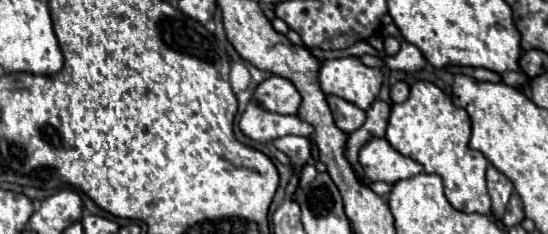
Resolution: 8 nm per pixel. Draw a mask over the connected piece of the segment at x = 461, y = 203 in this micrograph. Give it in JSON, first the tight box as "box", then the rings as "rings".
{"box":[386,81,492,215],"rings":[[[416,81],[410,87],[410,97],[404,103],[392,105],[386,139],[396,151],[422,163],[426,173],[436,173],[442,177],[446,199],[454,209],[462,213],[492,215],[492,203],[486,191],[488,159],[480,151],[472,151],[468,147],[470,117],[434,83]]]}

